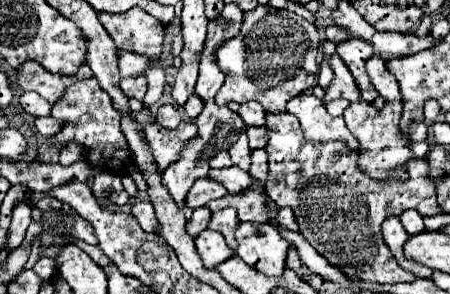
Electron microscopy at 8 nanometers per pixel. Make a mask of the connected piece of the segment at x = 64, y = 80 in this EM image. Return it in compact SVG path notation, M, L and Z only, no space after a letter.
M26 60L18 68L18 86L22 90L34 90L42 98L46 98L50 104L54 104L54 100L58 100L58 96L62 94L62 88L66 88L66 84L82 80L90 74L92 72L90 72L88 64L82 64L74 76L64 76L64 74L48 72L42 64L36 64L34 60Z

